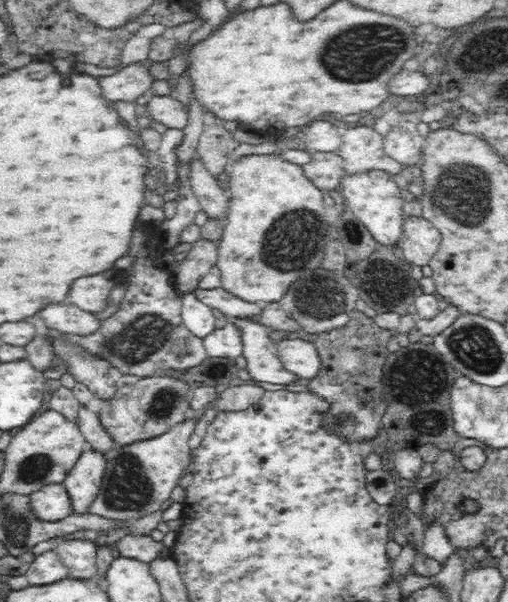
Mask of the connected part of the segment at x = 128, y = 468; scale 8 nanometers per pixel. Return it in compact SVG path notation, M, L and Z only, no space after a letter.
M192 417L183 423L179 423L179 425L171 427L170 431L164 435L121 445L116 448L109 448L106 451L106 470L104 471L100 490L95 499L92 499L93 503L85 509L85 514L99 515L107 519L129 521L140 519L145 515L150 515L161 510L161 503L170 498L171 492L179 484L181 477L184 475L183 471L191 466L189 439L194 433L197 421L197 419Z

